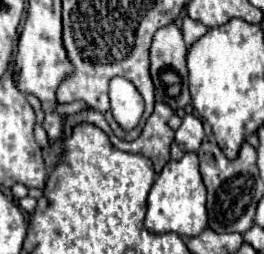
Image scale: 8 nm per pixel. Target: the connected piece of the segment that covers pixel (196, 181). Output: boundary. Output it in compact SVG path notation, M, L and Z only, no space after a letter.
M186 152L182 160L170 160L154 182L148 196L148 212L144 226L152 234L176 232L178 236L192 238L198 236L208 226L206 214L206 188L202 176L198 172L198 156L194 152Z

